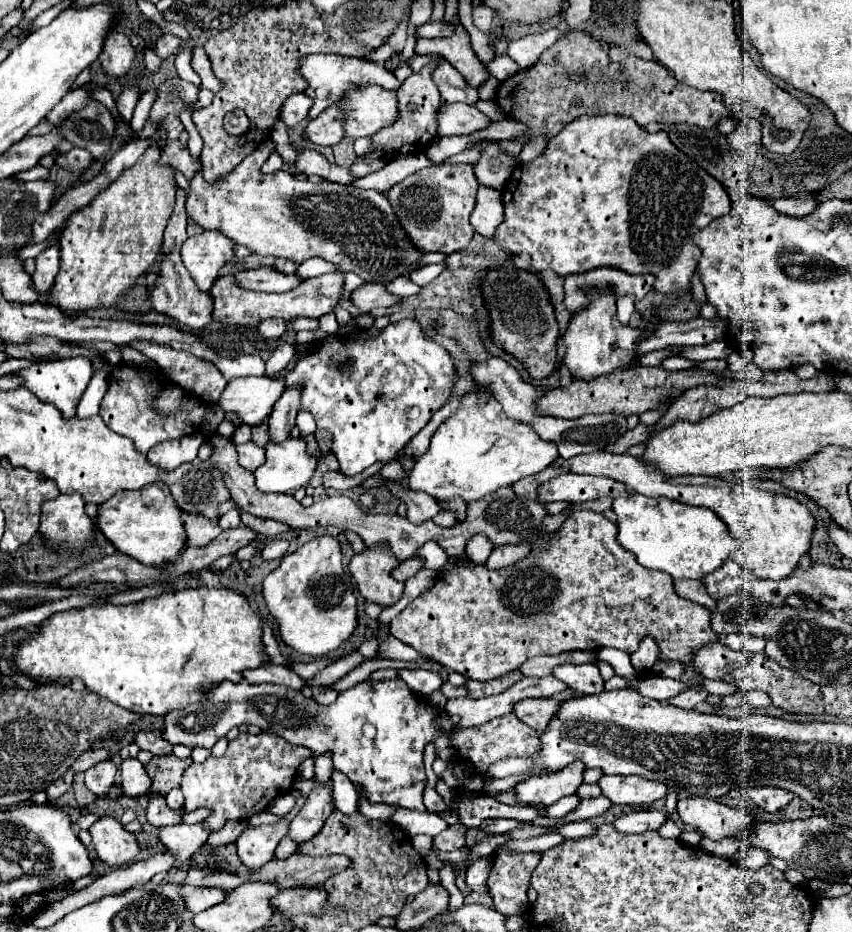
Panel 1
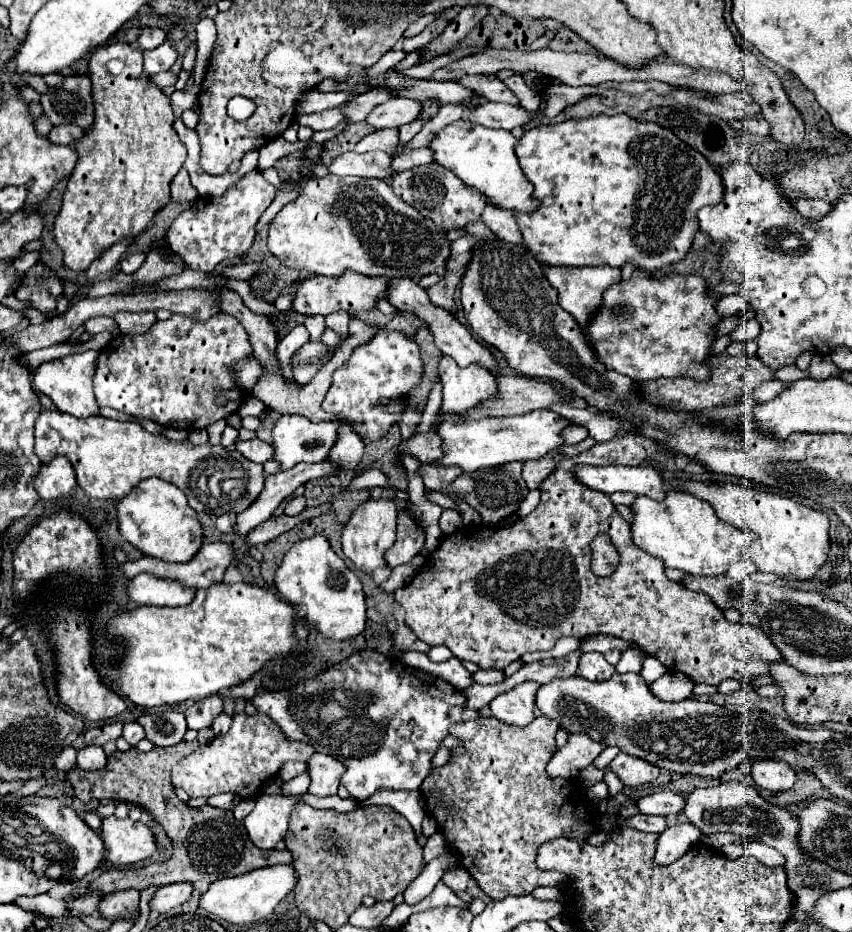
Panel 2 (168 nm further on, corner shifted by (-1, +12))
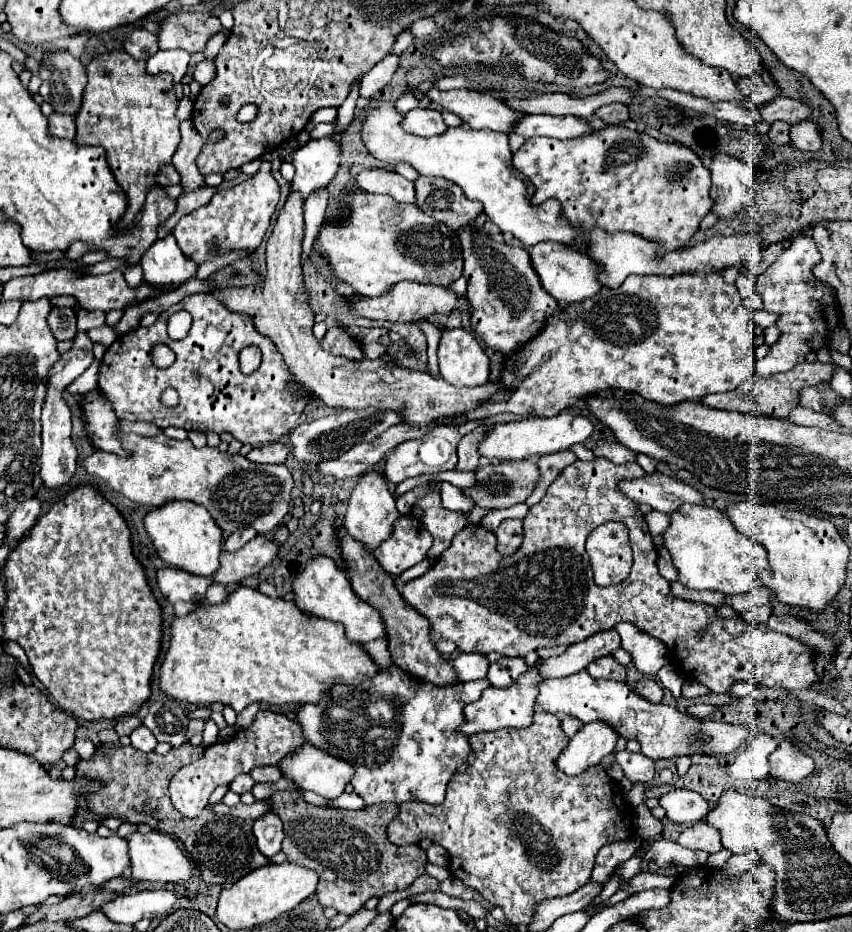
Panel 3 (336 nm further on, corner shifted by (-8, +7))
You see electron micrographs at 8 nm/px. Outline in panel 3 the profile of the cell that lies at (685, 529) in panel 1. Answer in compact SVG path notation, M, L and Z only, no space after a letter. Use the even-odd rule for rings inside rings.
M684 503L678 511L670 513L670 527L660 537L662 537L662 547L670 553L672 563L678 569L678 579L690 589L710 589L710 591L722 591L726 595L738 595L754 591L758 585L762 585L760 571L768 569L766 549L760 543L752 541L750 537L742 535L728 521L728 517L714 507Z

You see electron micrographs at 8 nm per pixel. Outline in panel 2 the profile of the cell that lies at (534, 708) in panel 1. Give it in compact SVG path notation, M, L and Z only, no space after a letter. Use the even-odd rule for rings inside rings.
M525 682L521 686L515 686L513 690L507 690L503 694L499 694L485 708L477 710L477 714L497 718L505 724L527 726L531 720L535 720L533 710L535 710L537 688L539 688L537 682Z

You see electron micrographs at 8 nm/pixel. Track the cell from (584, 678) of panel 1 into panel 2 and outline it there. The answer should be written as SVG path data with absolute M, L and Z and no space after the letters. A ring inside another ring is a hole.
M589 652L589 654L581 656L579 676L601 682L601 680L609 680L613 676L613 672L615 672L615 666L609 666L609 662L603 658L603 654Z

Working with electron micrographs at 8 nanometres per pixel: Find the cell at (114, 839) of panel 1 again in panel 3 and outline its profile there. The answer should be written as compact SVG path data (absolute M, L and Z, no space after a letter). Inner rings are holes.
M134 831L126 837L128 841L128 855L130 855L130 869L134 879L148 879L148 881L162 881L162 883L178 883L186 881L192 875L192 865L186 859L184 851L176 845L176 841L160 831Z

